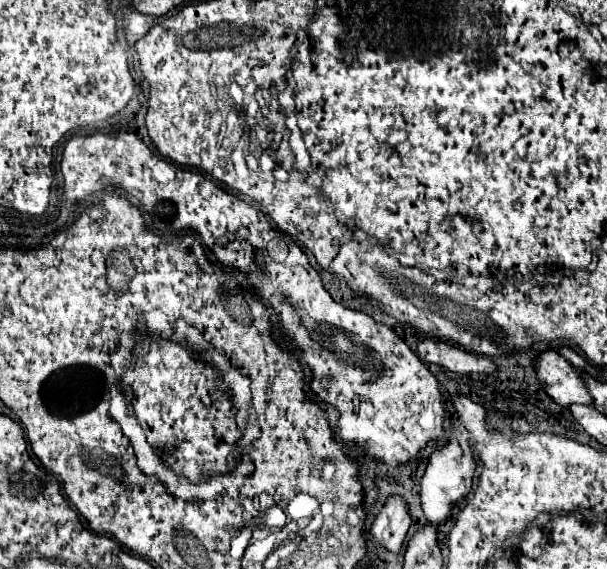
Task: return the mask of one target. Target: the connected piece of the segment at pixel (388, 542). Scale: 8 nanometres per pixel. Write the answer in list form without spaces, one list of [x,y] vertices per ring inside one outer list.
[[[392,495],[386,499],[382,511],[374,519],[372,535],[388,551],[398,553],[404,545],[410,525],[412,525],[412,517],[408,511],[408,503],[400,495]]]

